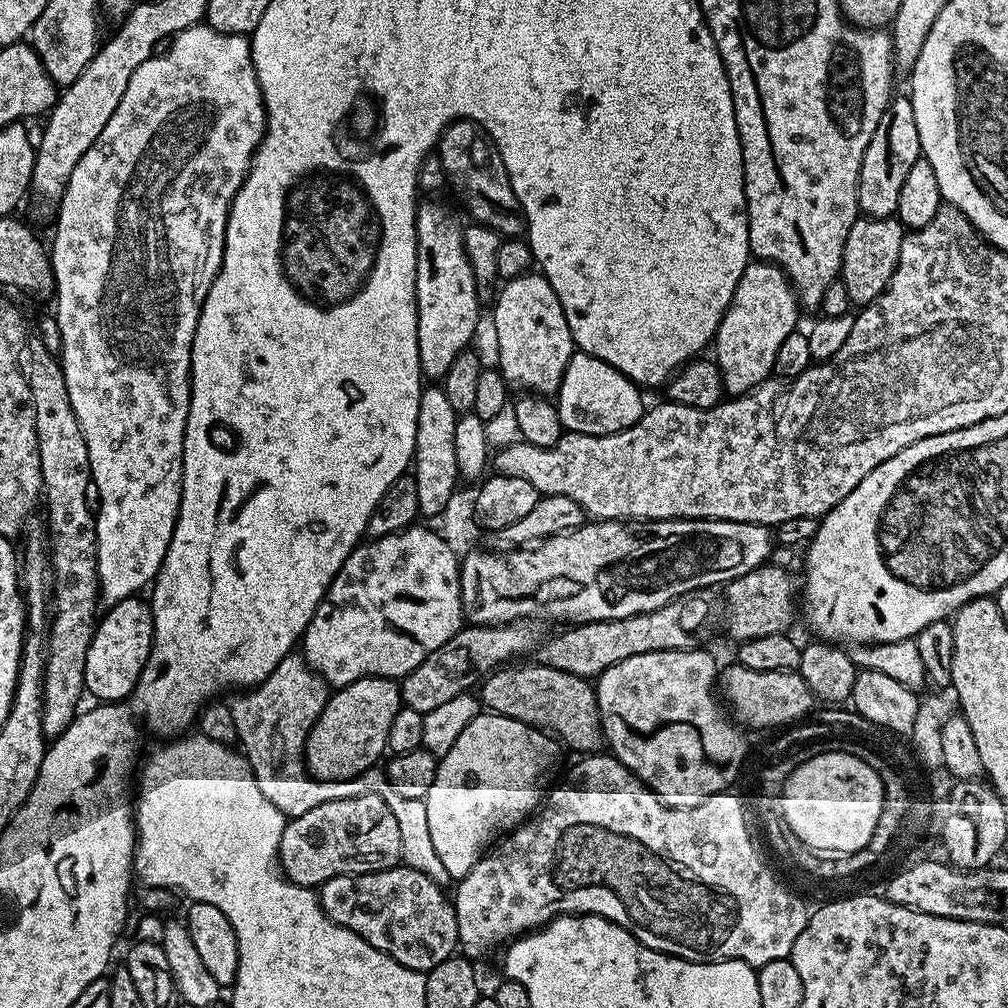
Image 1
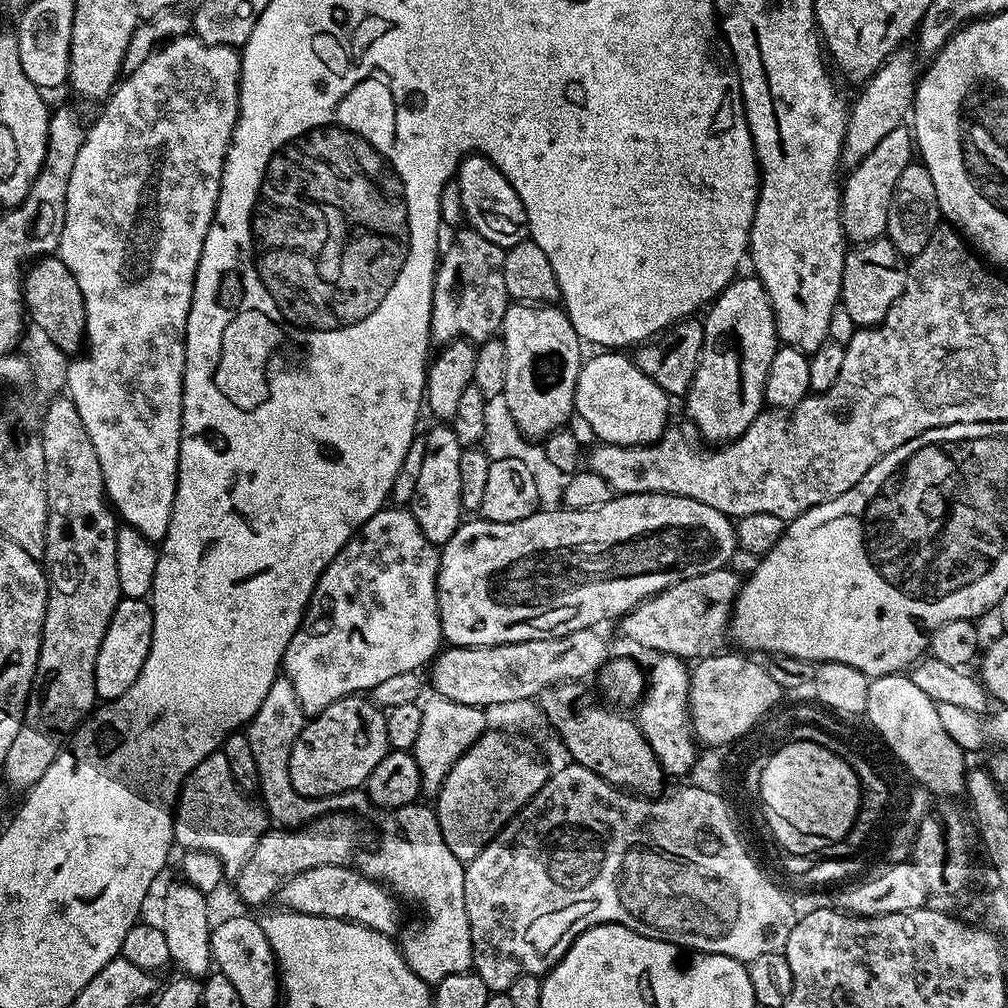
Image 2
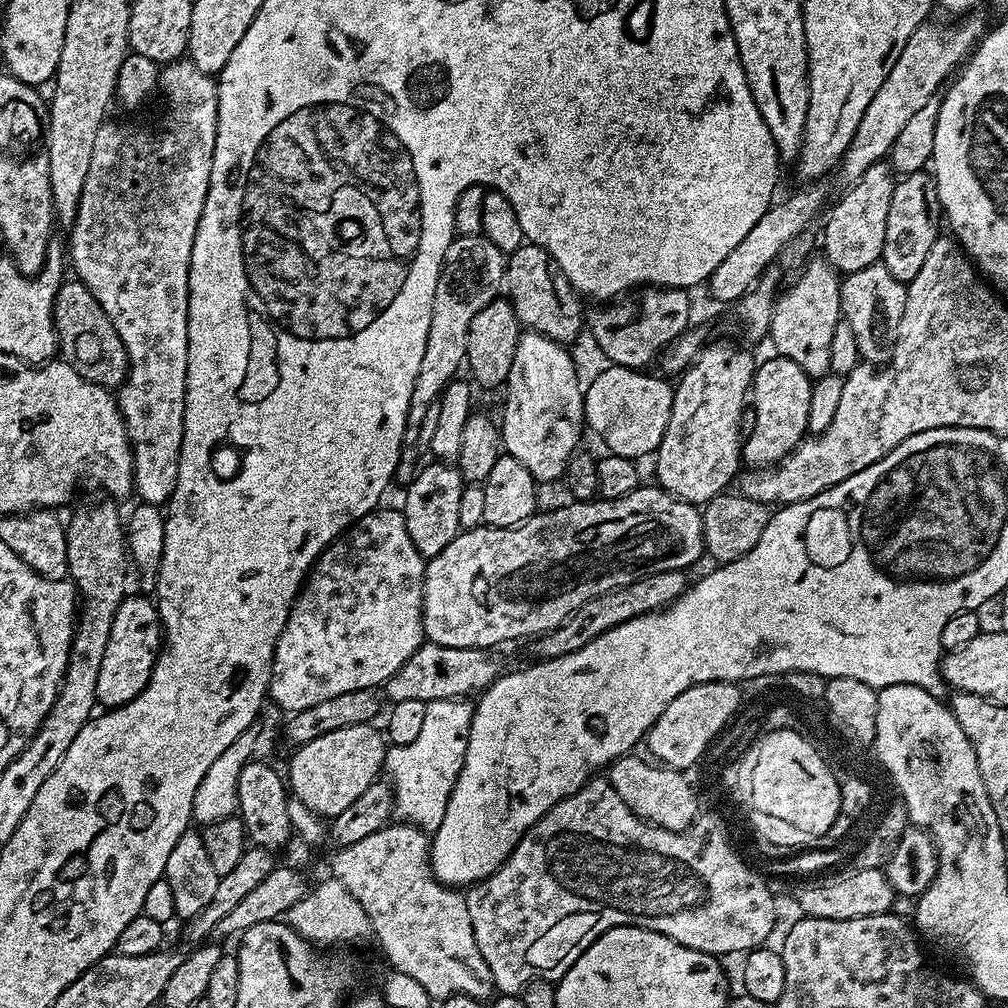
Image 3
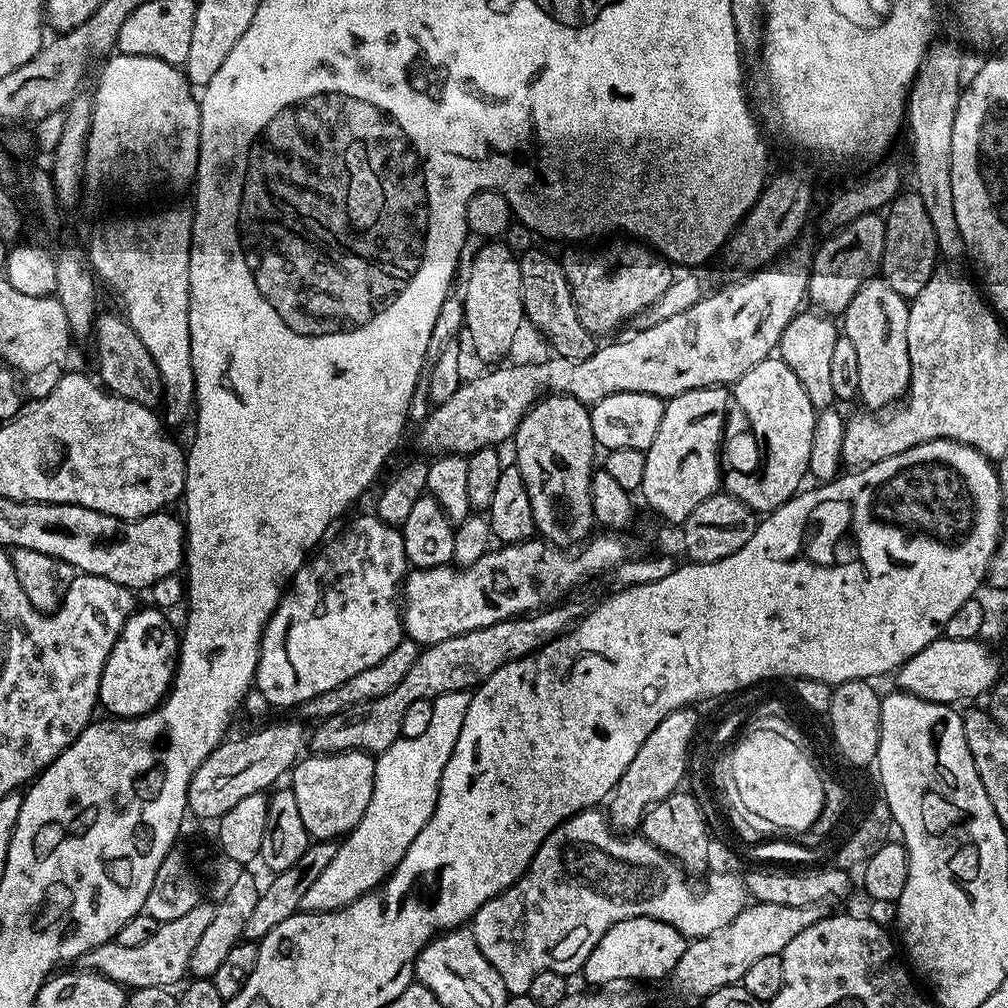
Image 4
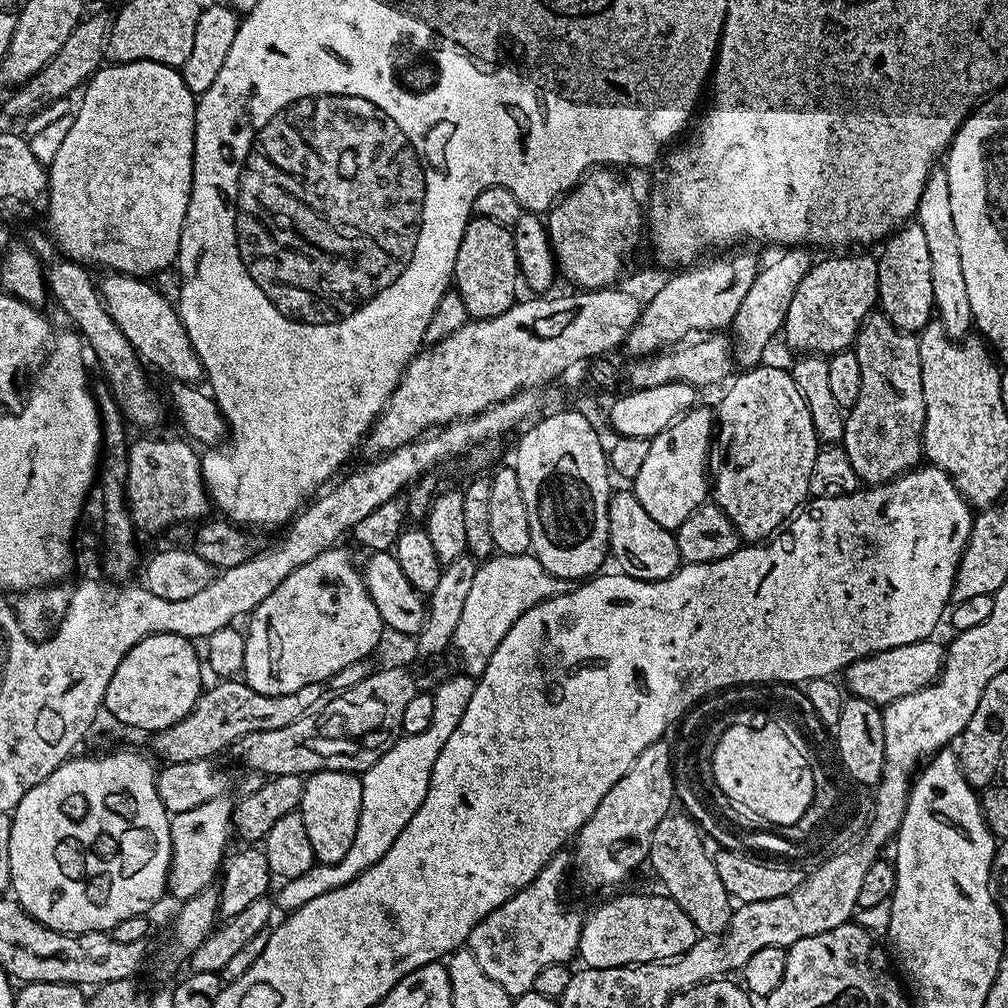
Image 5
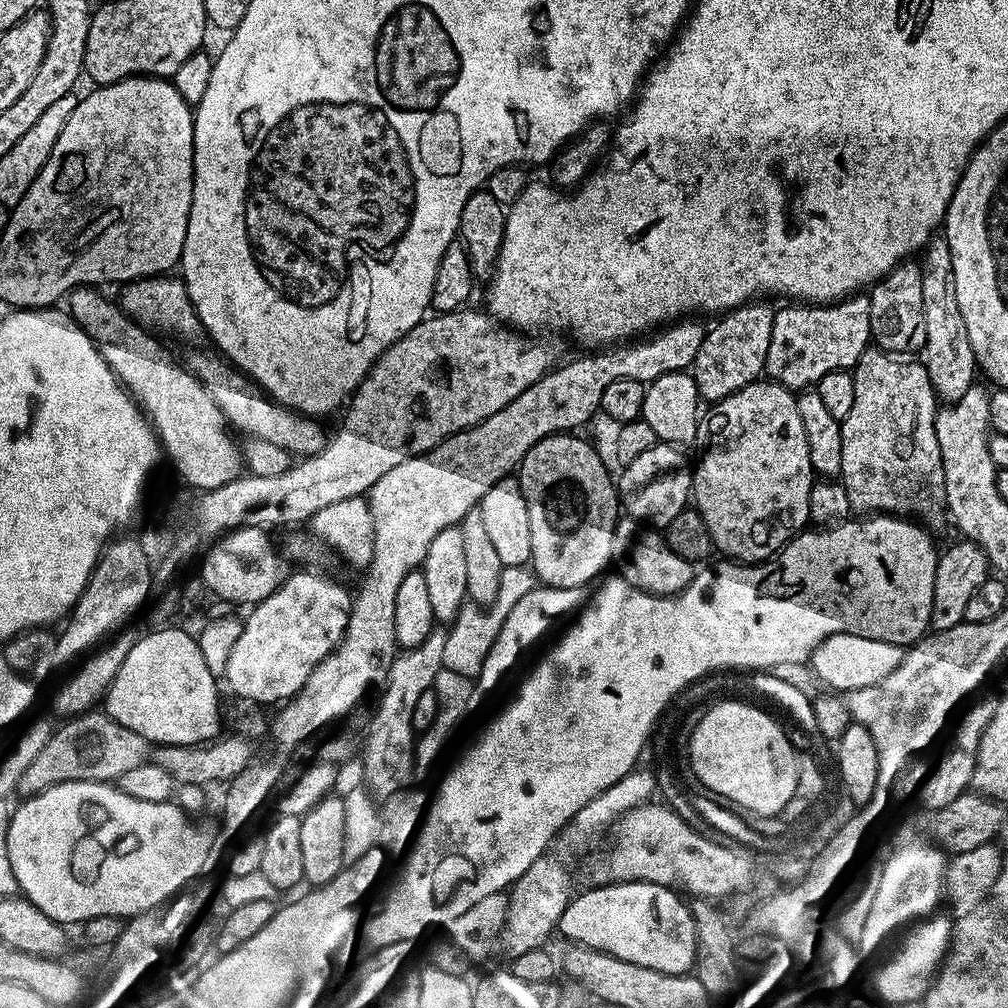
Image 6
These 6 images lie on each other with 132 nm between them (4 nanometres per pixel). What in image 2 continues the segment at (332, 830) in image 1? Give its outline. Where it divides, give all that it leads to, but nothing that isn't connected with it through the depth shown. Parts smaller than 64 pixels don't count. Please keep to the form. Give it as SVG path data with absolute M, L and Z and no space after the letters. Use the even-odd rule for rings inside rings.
M332 812L329 816L319 816L318 819L299 828L273 827L255 837L252 853L243 857L239 872L235 873L236 892L248 904L264 904L271 901L277 889L287 880L300 874L302 870L310 870L314 866L330 866L331 864L348 864L361 849L360 843L364 840L364 828L359 824L357 817L350 812Z

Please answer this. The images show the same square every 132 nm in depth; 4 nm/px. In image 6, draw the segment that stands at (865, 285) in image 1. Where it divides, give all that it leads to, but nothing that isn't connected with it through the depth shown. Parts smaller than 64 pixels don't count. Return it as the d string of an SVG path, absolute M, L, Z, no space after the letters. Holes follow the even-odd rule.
M869 346L858 358L856 367L851 369L854 378L854 407L846 418L840 421L842 430L842 470L839 479L846 490L846 498L850 498L852 512L856 514L891 514L893 516L903 516L905 518L915 518L925 525L940 524L946 520L946 478L942 470L942 450L938 446L938 434L936 433L936 414L938 411L938 397L934 386L930 382L930 374L926 366L916 358L901 358L899 355L883 352L880 348Z

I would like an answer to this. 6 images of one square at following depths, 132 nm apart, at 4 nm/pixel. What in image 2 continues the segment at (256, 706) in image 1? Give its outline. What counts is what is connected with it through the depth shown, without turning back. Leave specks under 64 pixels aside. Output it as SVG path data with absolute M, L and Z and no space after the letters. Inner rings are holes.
M278 678L270 686L270 694L266 694L258 714L254 714L246 726L250 750L254 750L254 762L258 765L258 796L261 796L259 799L269 821L282 828L299 828L319 816L329 816L332 812L361 814L373 811L374 806L368 800L368 793L363 790L339 792L333 796L303 796L294 790L290 782L290 754L305 723L306 717L298 702L298 694L294 694L294 686L290 686L288 680ZM424 802L398 806L381 816L384 817L380 820L380 841L373 852L359 853L358 871L366 879L383 884L401 901L409 900L420 907L424 921L417 928L405 927L398 940L398 951L406 966L430 986L442 982L442 978L450 978L450 974L469 971L472 943L470 918L466 918L465 861L450 854L435 811Z

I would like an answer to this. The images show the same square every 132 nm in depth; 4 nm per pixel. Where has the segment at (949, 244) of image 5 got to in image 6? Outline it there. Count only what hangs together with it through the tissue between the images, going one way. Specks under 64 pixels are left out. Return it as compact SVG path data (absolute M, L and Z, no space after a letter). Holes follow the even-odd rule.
M933 238L923 249L922 263L922 306L926 306L926 342L922 349L922 363L930 374L930 382L934 386L937 397L944 402L954 402L966 394L966 390L974 387L975 376L978 376L974 350L970 346L970 334L966 334L966 322L962 322L962 310L958 310L958 294L954 290L954 262L950 254L948 241Z

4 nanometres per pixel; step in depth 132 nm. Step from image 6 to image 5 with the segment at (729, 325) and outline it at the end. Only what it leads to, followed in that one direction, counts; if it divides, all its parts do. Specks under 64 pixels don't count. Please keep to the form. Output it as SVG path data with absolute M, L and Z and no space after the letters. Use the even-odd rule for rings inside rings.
M790 246L783 249L780 256L764 265L757 271L755 280L750 286L749 293L742 298L738 312L730 325L732 338L736 347L736 358L744 364L743 367L755 367L761 363L762 354L773 338L783 329L786 314L789 312L790 301L798 288L802 278L812 268L814 256L804 246Z

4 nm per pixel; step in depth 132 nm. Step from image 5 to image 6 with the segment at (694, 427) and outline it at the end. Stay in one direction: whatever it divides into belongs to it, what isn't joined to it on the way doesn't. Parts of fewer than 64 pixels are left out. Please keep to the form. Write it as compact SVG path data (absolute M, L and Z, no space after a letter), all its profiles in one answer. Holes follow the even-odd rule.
M657 442L653 448L634 458L634 462L623 465L618 477L618 499L621 509L631 519L653 529L664 530L689 507L693 469L690 460L688 464L687 458L680 452L683 451L675 444Z

